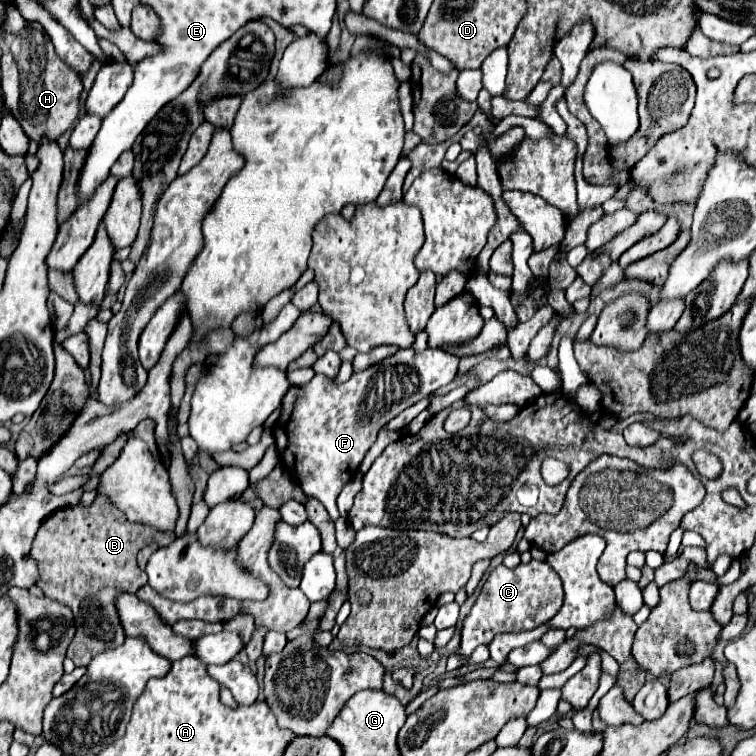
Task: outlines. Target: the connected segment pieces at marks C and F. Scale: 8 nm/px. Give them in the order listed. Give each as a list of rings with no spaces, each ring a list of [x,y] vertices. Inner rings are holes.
[[[530,560],[512,570],[500,564],[490,572],[480,596],[464,620],[460,654],[470,656],[478,644],[490,644],[490,640],[500,632],[522,632],[548,622],[562,606],[562,598],[562,582],[546,562]]]
[[[428,348],[422,354],[398,350],[386,362],[352,374],[344,384],[334,384],[326,376],[316,374],[306,386],[292,386],[282,400],[282,414],[274,426],[282,464],[298,476],[302,490],[312,490],[312,496],[324,504],[330,518],[338,520],[336,498],[358,470],[378,430],[404,408],[452,382],[458,362],[458,356],[442,348]]]

